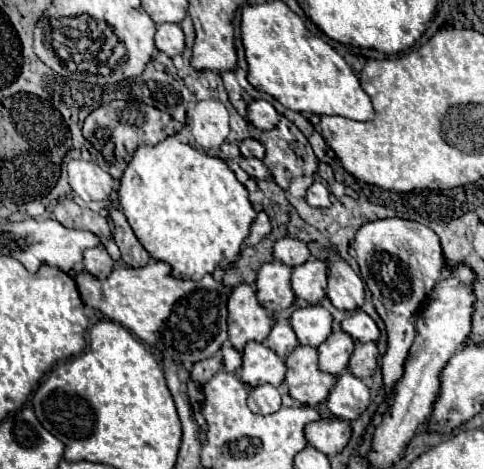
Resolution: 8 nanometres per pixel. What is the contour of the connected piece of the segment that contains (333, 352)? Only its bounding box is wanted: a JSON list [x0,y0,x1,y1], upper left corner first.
[317,329,355,375]

